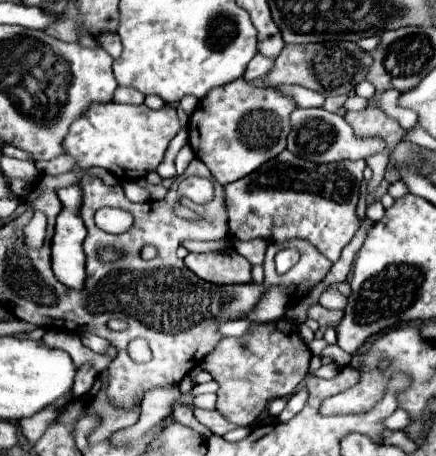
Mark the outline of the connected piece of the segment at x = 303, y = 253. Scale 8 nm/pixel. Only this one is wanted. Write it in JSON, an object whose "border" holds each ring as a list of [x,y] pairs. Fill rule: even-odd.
{"border":[[[294,240],[294,246],[300,250],[298,264],[282,276],[276,274],[274,266],[266,264],[264,266],[264,276],[266,276],[266,286],[280,284],[280,286],[288,288],[292,294],[298,292],[298,298],[300,298],[300,296],[306,294],[306,290],[310,286],[324,280],[324,276],[328,274],[332,262],[324,254],[320,254],[312,244],[308,244],[304,240]]]}

